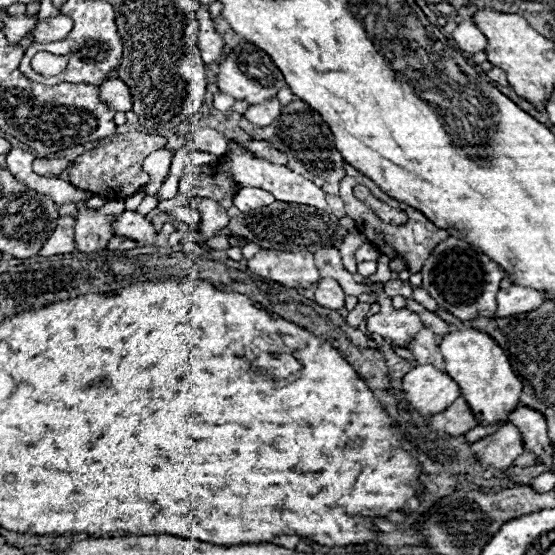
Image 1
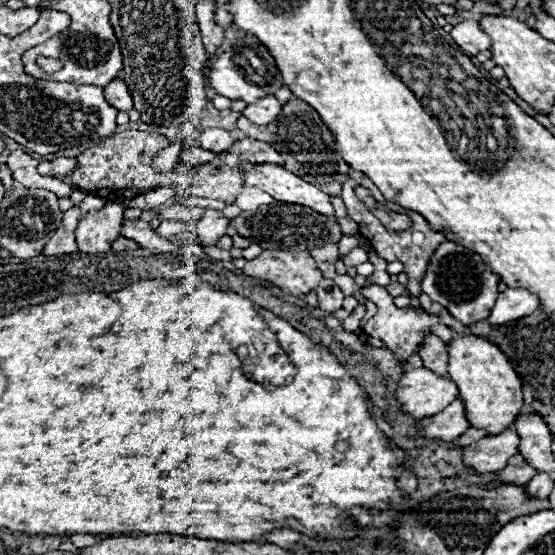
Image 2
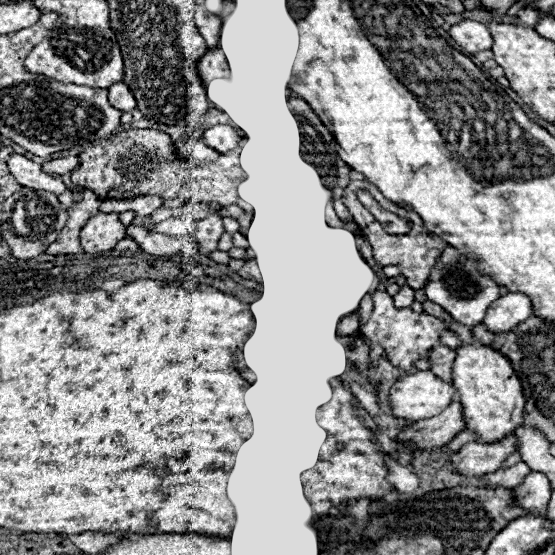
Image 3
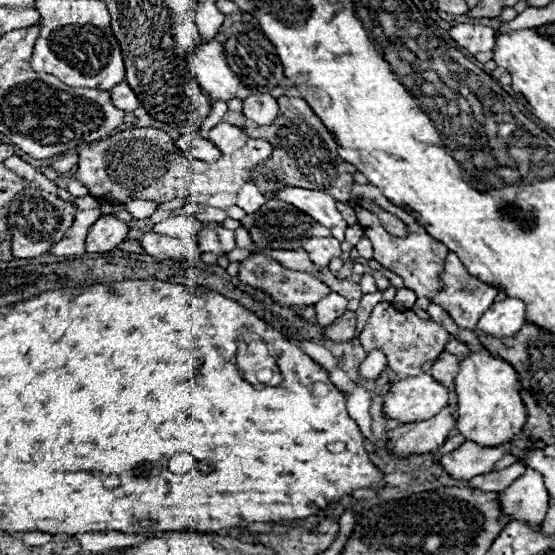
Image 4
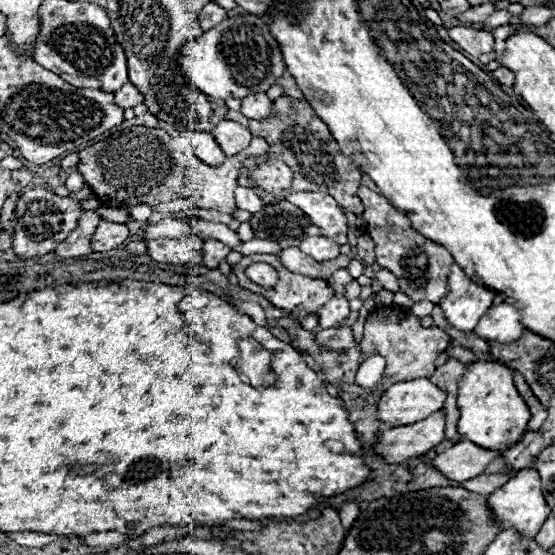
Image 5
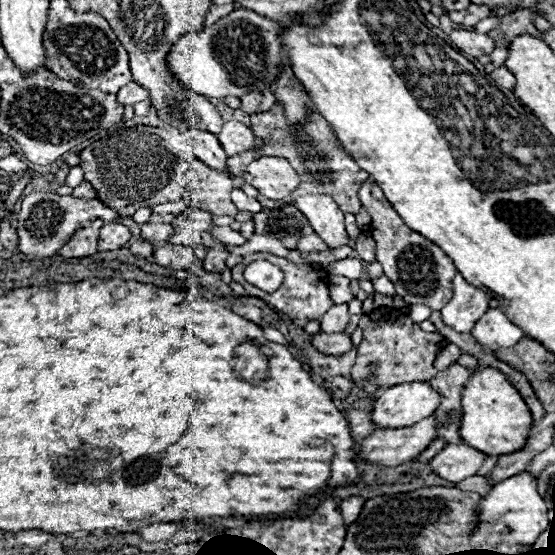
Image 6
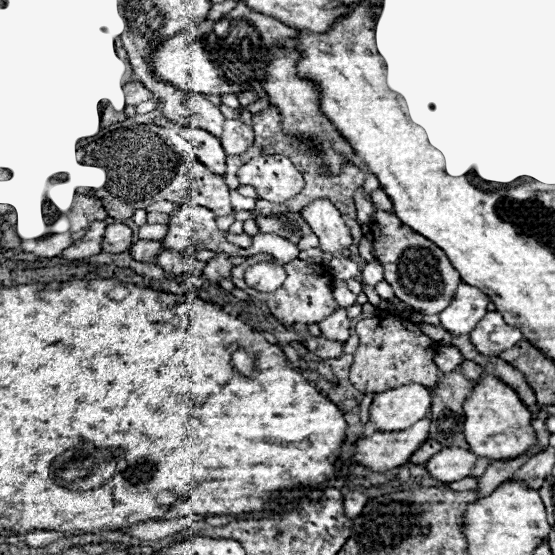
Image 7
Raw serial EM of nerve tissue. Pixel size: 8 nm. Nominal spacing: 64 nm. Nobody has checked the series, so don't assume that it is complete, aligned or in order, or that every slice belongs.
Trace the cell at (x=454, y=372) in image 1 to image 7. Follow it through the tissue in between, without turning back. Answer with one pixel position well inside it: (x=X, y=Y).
(x=497, y=425)

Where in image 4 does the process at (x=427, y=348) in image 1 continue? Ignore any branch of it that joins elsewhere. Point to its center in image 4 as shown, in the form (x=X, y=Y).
(x=446, y=368)

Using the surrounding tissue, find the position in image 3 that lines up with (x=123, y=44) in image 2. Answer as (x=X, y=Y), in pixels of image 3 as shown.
(x=123, y=44)

